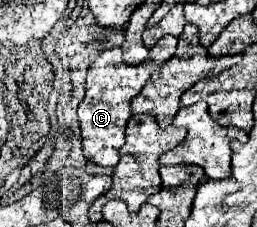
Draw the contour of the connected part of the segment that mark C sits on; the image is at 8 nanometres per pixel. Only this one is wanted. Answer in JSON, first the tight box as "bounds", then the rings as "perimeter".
{"bounds":[78,36,178,168],"perimeter":[[[164,36],[160,42],[150,50],[148,60],[138,66],[134,72],[132,68],[120,68],[126,65],[122,59],[122,49],[114,47],[98,56],[98,60],[92,64],[86,76],[86,96],[78,106],[78,118],[80,118],[80,130],[82,130],[82,148],[86,160],[114,168],[118,164],[118,150],[124,144],[124,128],[128,124],[128,118],[132,116],[130,100],[142,90],[146,84],[146,78],[150,78],[152,70],[164,62],[168,62],[178,46],[178,38]]]}

